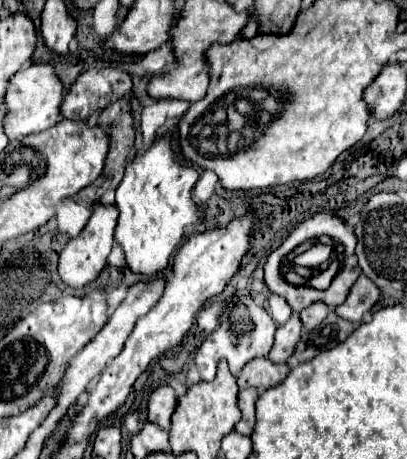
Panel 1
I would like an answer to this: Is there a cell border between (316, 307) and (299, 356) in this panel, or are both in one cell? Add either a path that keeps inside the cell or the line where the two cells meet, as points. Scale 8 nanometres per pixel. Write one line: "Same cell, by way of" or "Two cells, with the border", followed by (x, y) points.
Two cells, with the border (303, 330), (313, 331), (317, 326), (320, 326), (325, 321), (325, 318), (330, 314), (331, 310)

